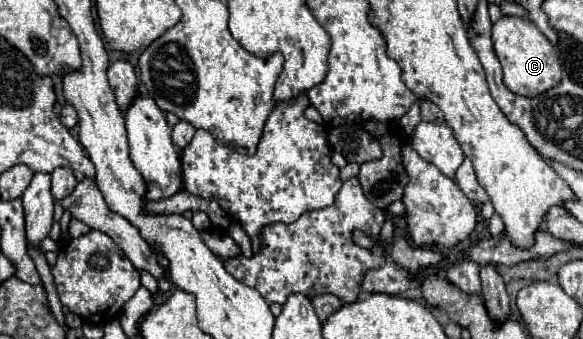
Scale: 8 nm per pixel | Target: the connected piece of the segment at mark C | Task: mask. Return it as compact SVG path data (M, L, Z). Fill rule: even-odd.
M502 17L492 25L494 51L504 69L506 87L524 97L538 97L558 85L562 77L562 65L556 47L540 33L540 29L524 17Z

